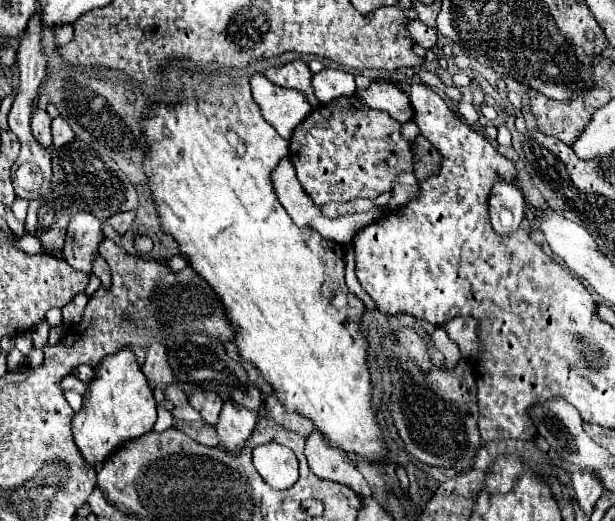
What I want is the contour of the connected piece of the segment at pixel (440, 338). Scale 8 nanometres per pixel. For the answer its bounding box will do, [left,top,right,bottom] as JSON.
[431,327,461,369]

